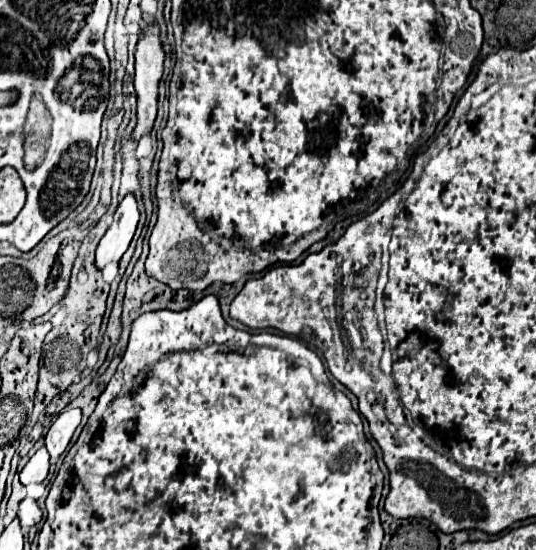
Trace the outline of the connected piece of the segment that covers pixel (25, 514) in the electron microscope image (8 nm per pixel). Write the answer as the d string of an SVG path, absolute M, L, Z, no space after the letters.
M26 497L24 501L20 501L18 517L20 517L20 523L22 523L22 531L24 531L24 533L26 533L32 525L38 525L40 519L42 519L42 511L40 511L36 499Z

